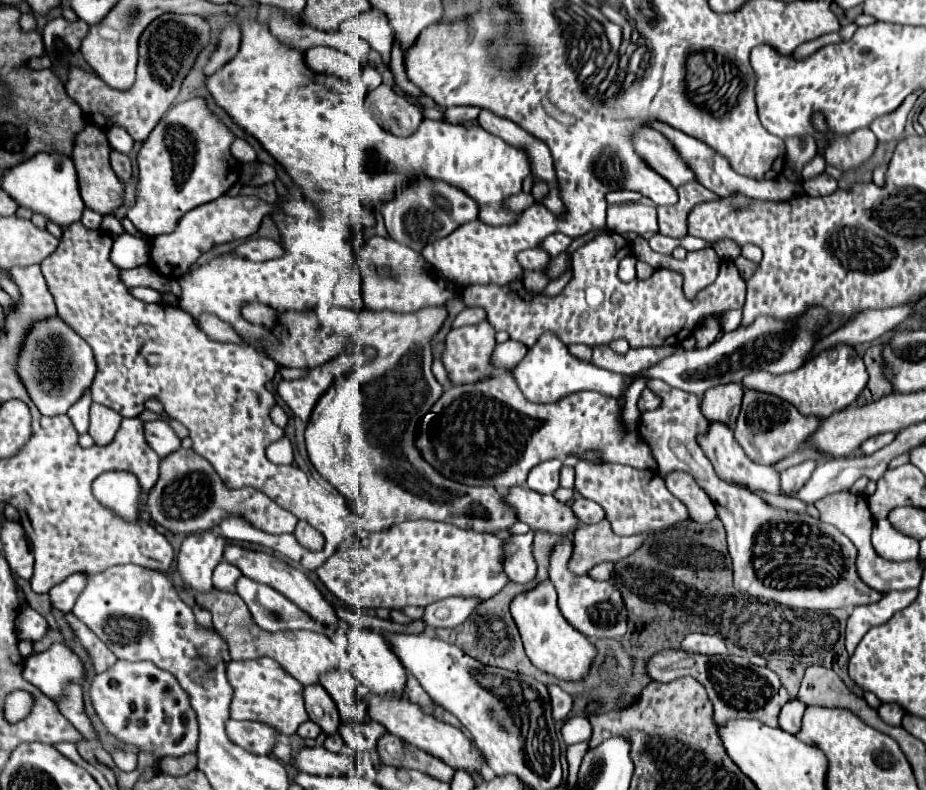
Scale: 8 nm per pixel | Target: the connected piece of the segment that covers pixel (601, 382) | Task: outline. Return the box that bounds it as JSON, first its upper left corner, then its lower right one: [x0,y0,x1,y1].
[514,333,630,403]

